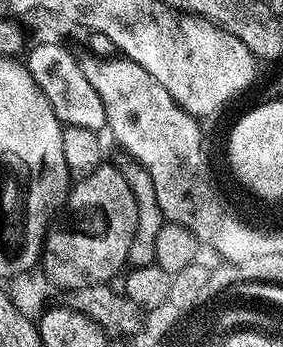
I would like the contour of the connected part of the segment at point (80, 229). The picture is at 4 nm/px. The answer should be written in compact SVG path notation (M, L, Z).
M111 164L94 168L94 172L90 172L90 176L79 179L69 189L62 213L55 219L54 225L48 231L47 238L44 239L43 273L52 281L53 286L61 291L111 283L112 277L116 273L119 275L125 269L137 224L138 204L134 200L134 192L130 192L128 174Z

